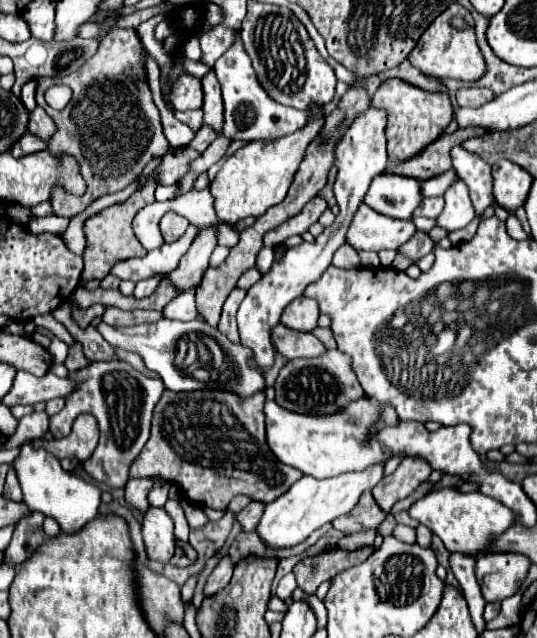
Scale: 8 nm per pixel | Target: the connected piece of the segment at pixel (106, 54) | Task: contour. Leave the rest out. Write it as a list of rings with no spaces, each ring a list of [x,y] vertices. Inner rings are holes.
[[[134,28],[110,30],[102,38],[98,52],[70,76],[60,80],[40,78],[36,88],[36,102],[48,112],[48,116],[54,118],[58,126],[56,134],[48,142],[50,154],[54,158],[72,156],[78,162],[82,178],[86,180],[86,192],[82,196],[64,192],[60,184],[52,188],[50,204],[56,216],[72,218],[92,200],[124,190],[154,156],[168,152],[160,110],[154,104],[148,84],[146,48]],[[52,84],[66,84],[74,92],[68,106],[60,112],[52,110],[44,100],[44,92]]]

